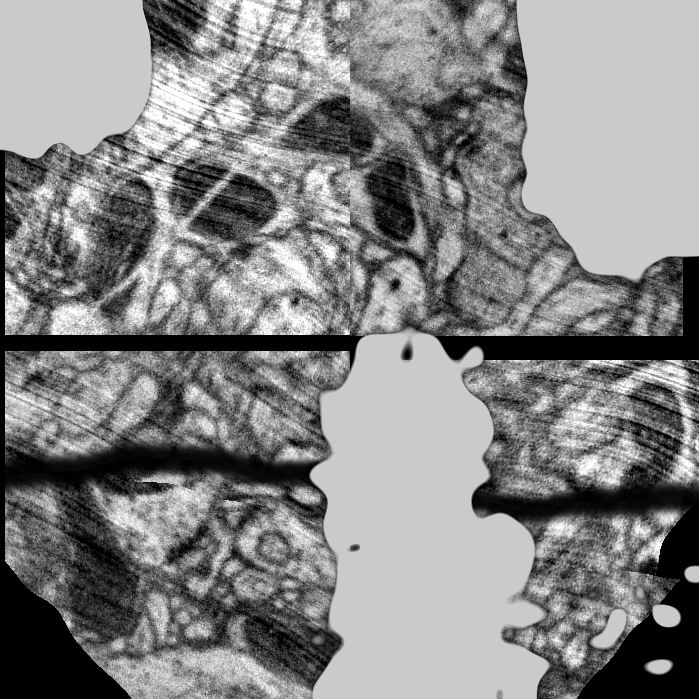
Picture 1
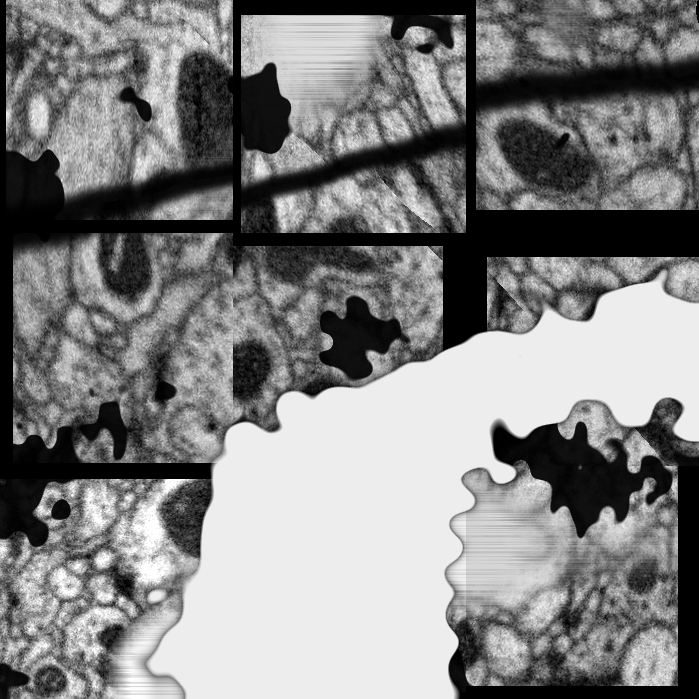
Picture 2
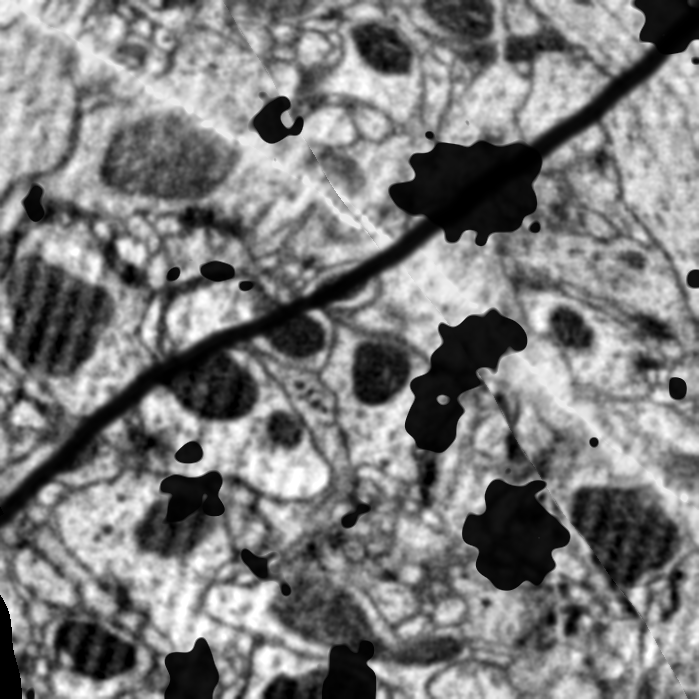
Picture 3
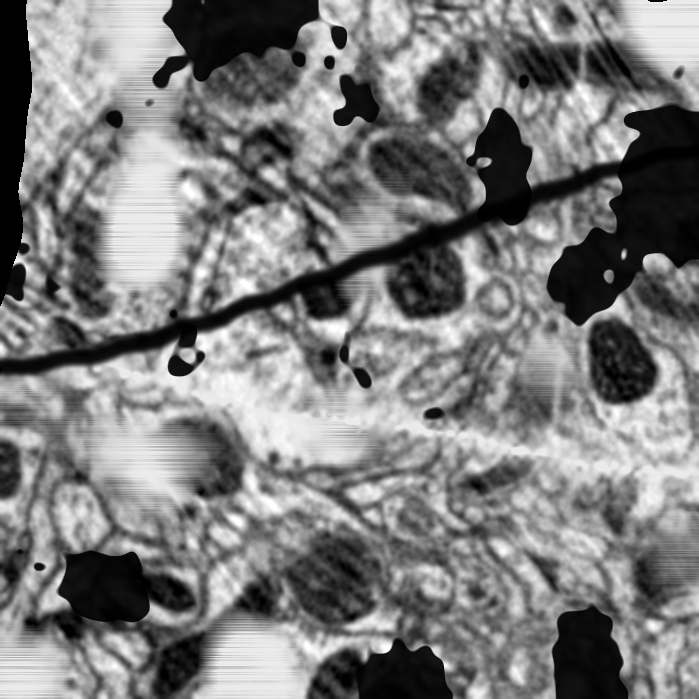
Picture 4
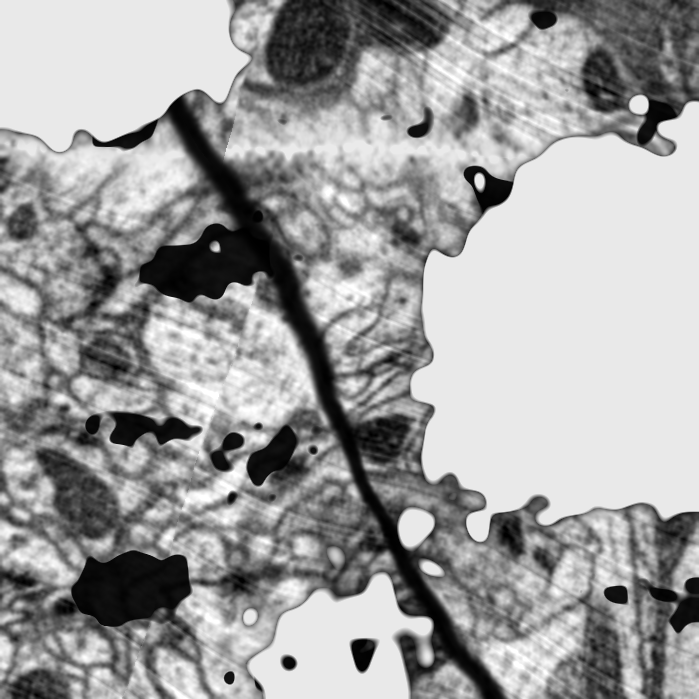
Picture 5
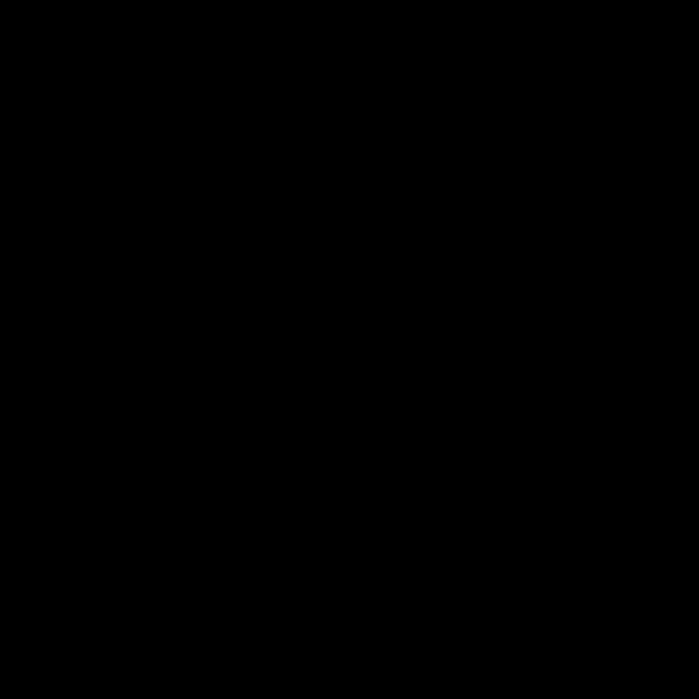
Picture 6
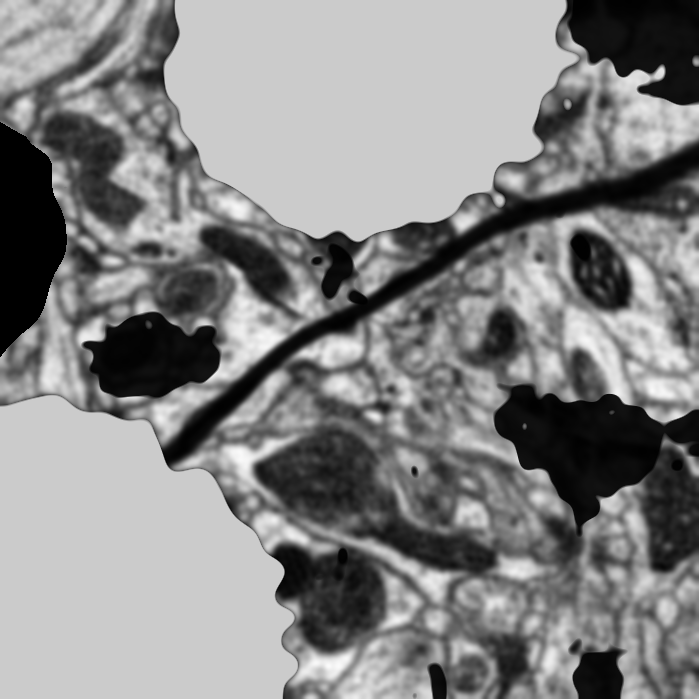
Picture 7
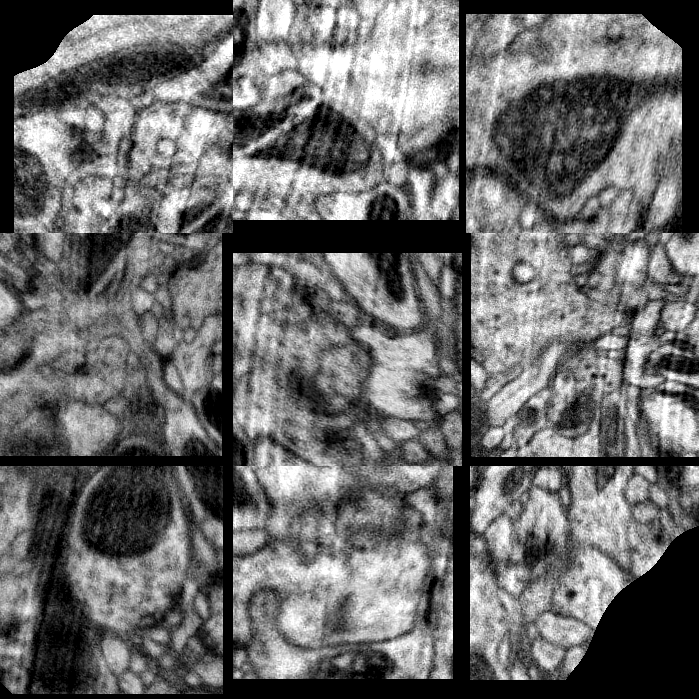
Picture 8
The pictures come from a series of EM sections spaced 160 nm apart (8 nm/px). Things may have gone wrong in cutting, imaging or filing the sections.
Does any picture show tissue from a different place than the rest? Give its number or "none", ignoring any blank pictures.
2

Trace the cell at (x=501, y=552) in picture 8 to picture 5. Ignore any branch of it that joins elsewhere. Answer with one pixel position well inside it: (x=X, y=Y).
(x=23, y=301)

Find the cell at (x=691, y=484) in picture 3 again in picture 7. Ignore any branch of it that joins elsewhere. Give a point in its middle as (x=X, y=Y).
(x=650, y=386)

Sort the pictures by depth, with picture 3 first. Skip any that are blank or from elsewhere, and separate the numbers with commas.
3, 7, 4, 5, 1, 8

